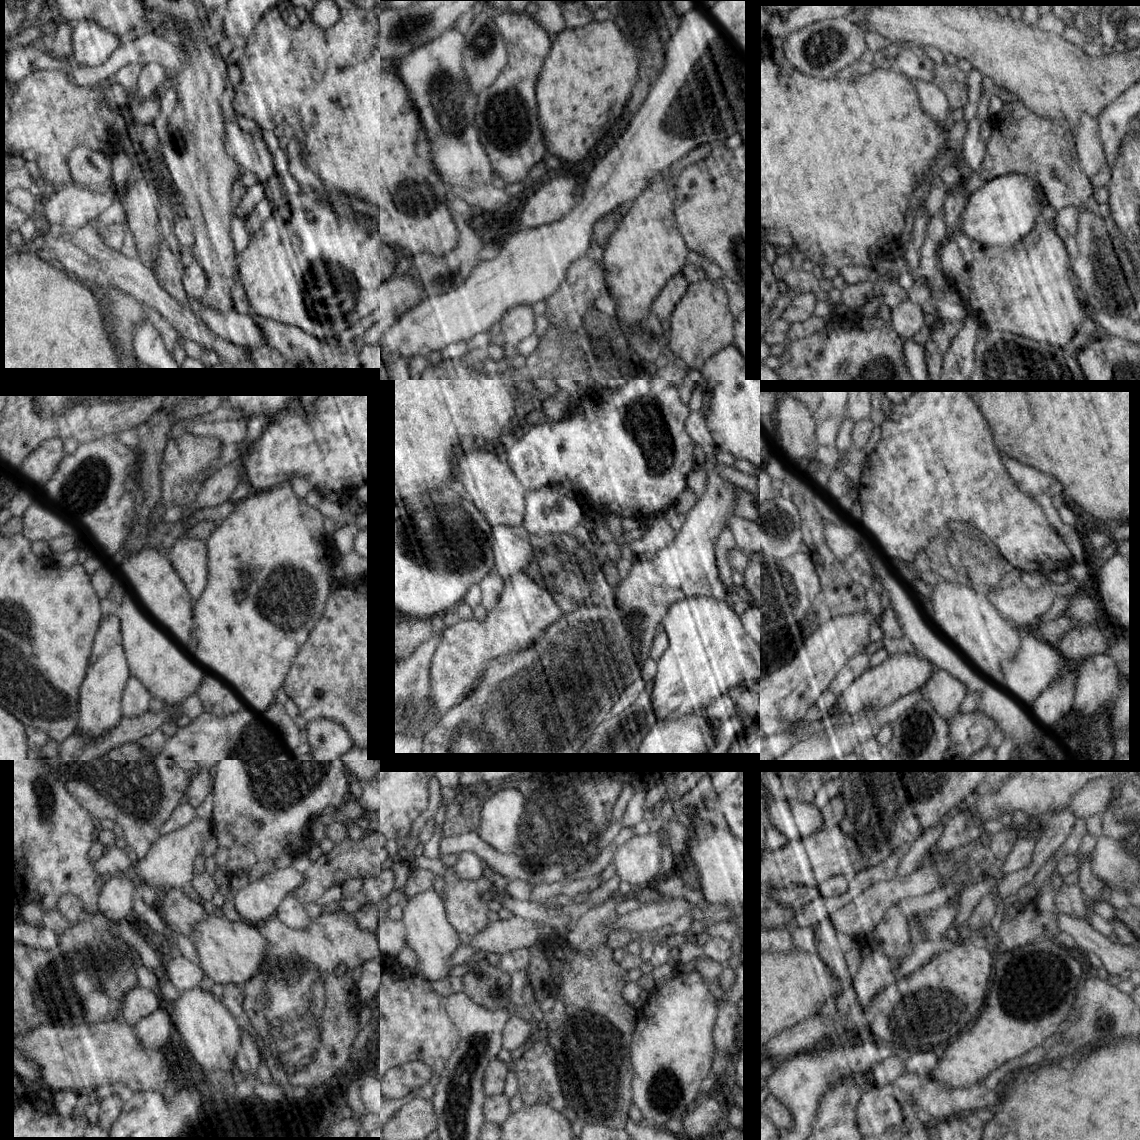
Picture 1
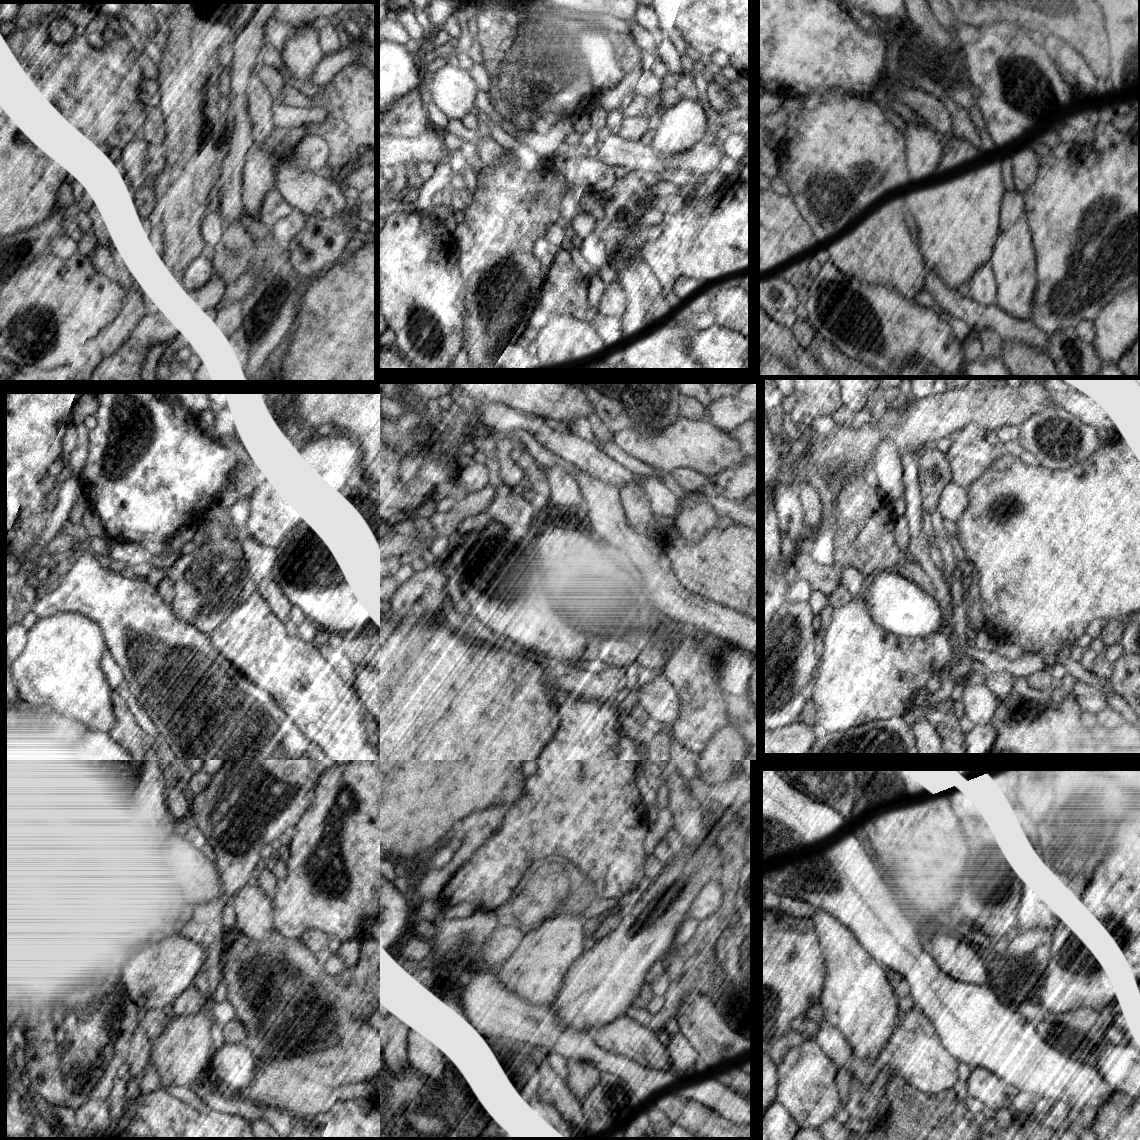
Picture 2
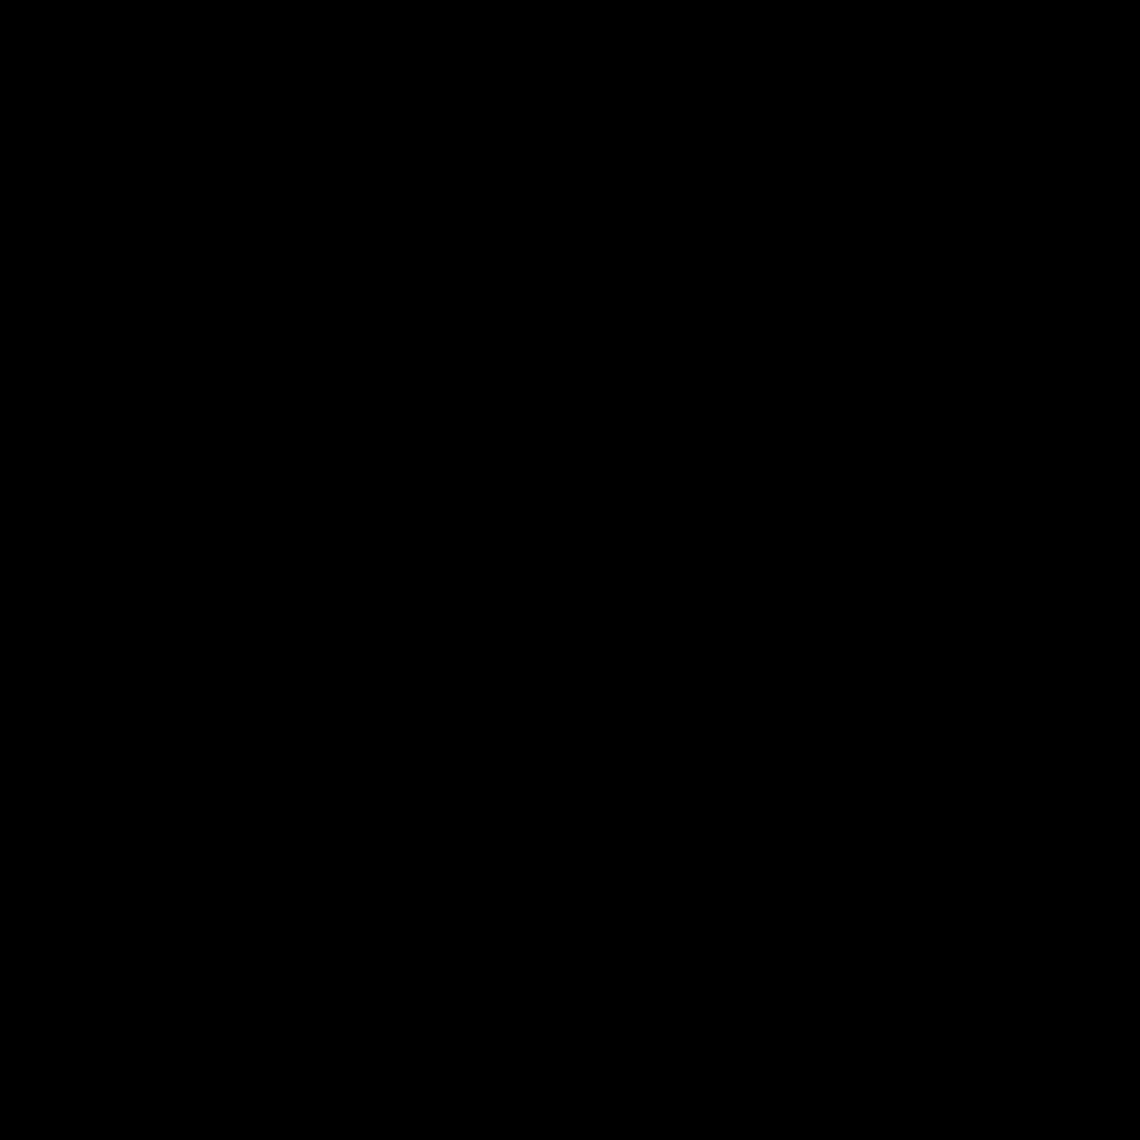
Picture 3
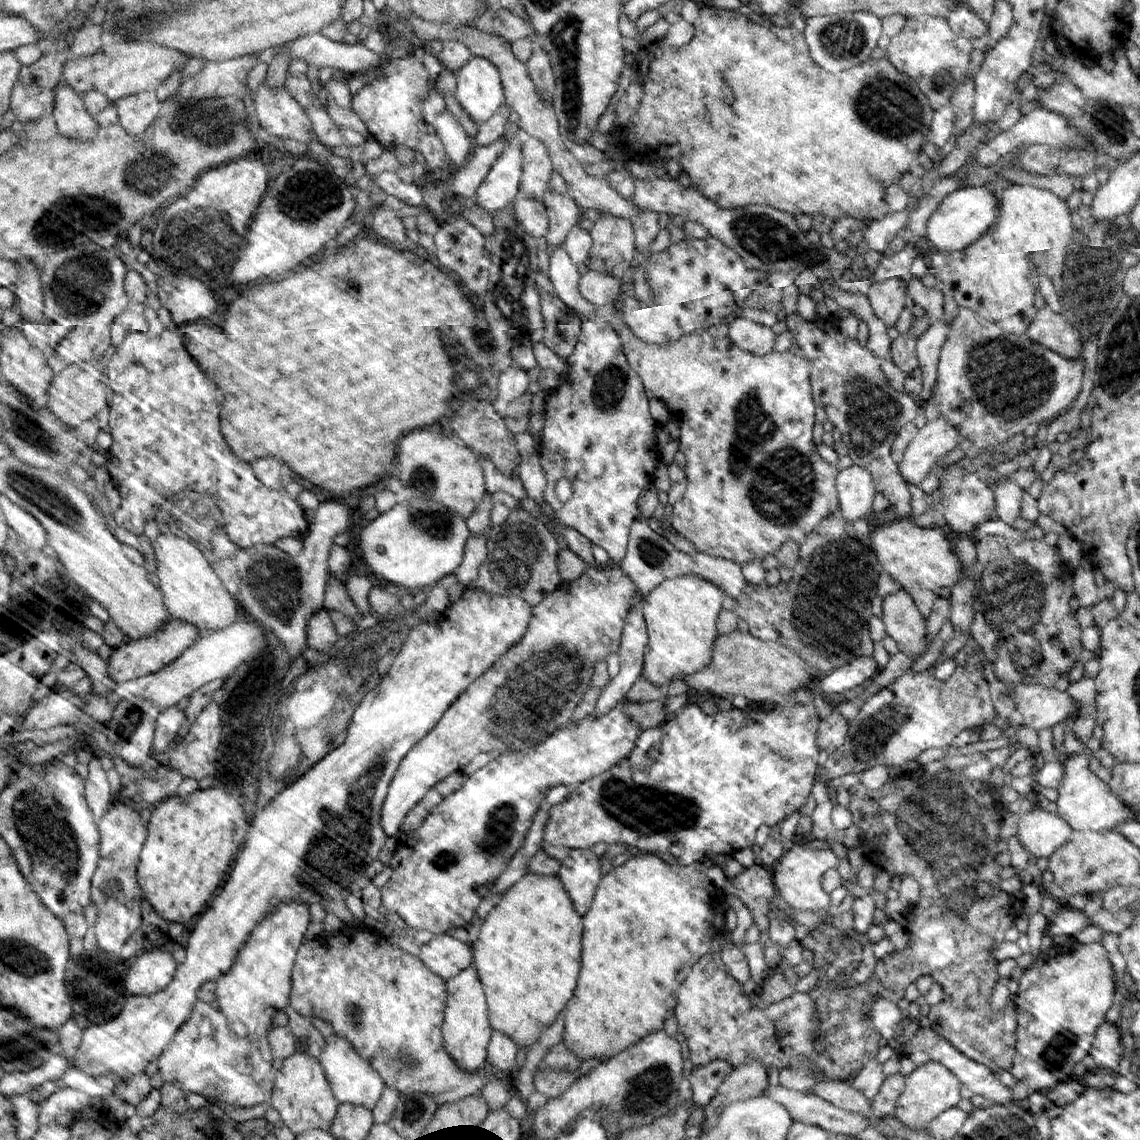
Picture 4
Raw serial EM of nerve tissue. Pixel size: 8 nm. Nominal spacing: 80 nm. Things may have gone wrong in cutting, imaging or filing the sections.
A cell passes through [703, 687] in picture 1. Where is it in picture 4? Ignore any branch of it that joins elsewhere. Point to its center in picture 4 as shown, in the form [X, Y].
[679, 616]

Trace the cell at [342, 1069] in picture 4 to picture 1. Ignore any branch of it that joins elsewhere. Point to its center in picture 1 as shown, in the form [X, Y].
[2, 739]

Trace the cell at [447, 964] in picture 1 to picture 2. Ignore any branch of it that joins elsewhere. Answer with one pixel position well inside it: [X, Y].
[681, 127]

